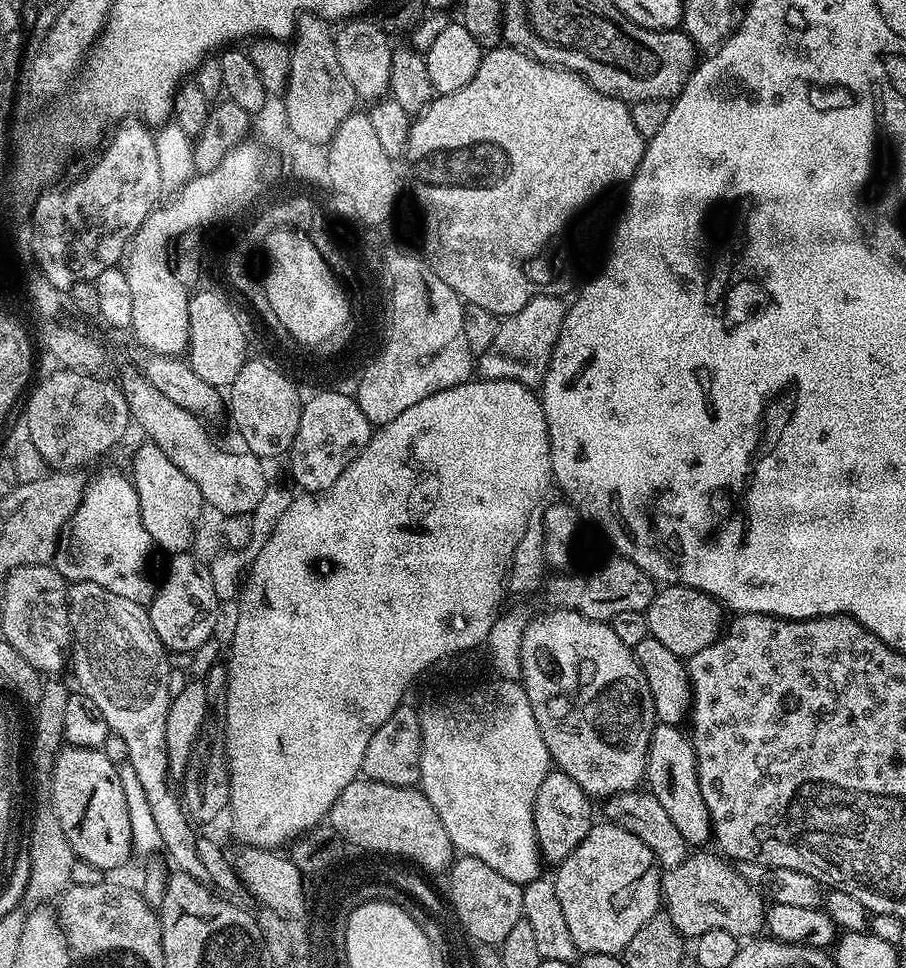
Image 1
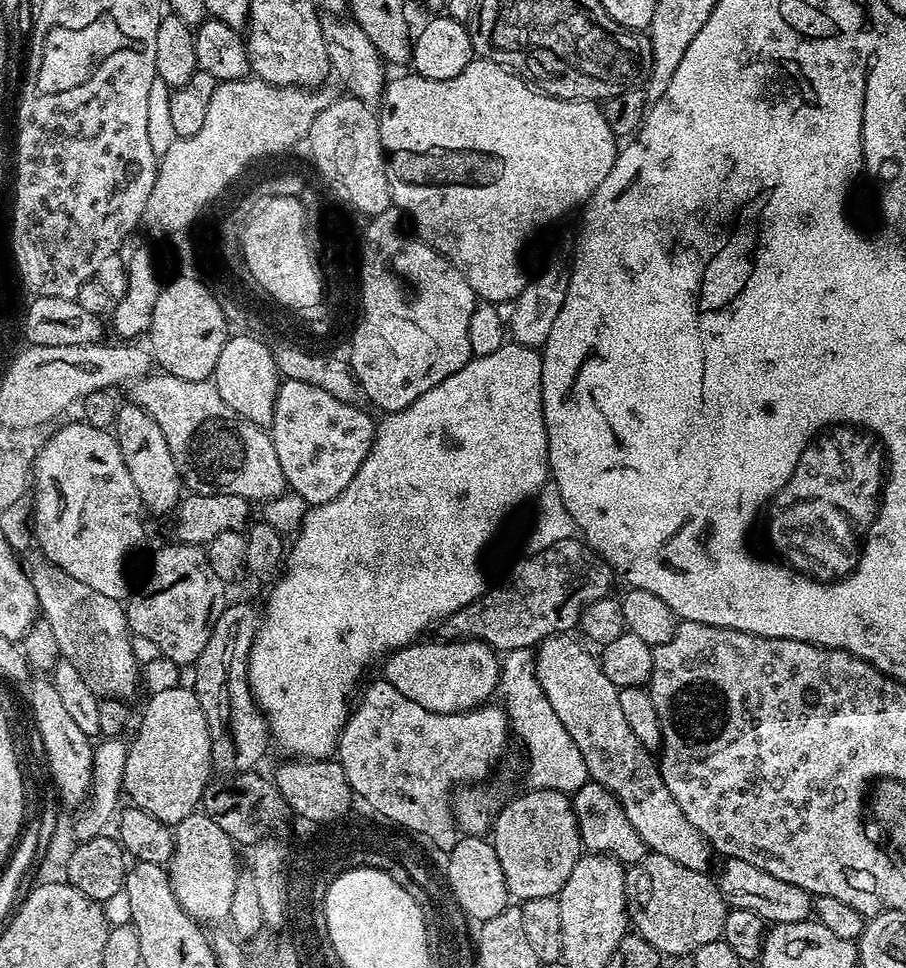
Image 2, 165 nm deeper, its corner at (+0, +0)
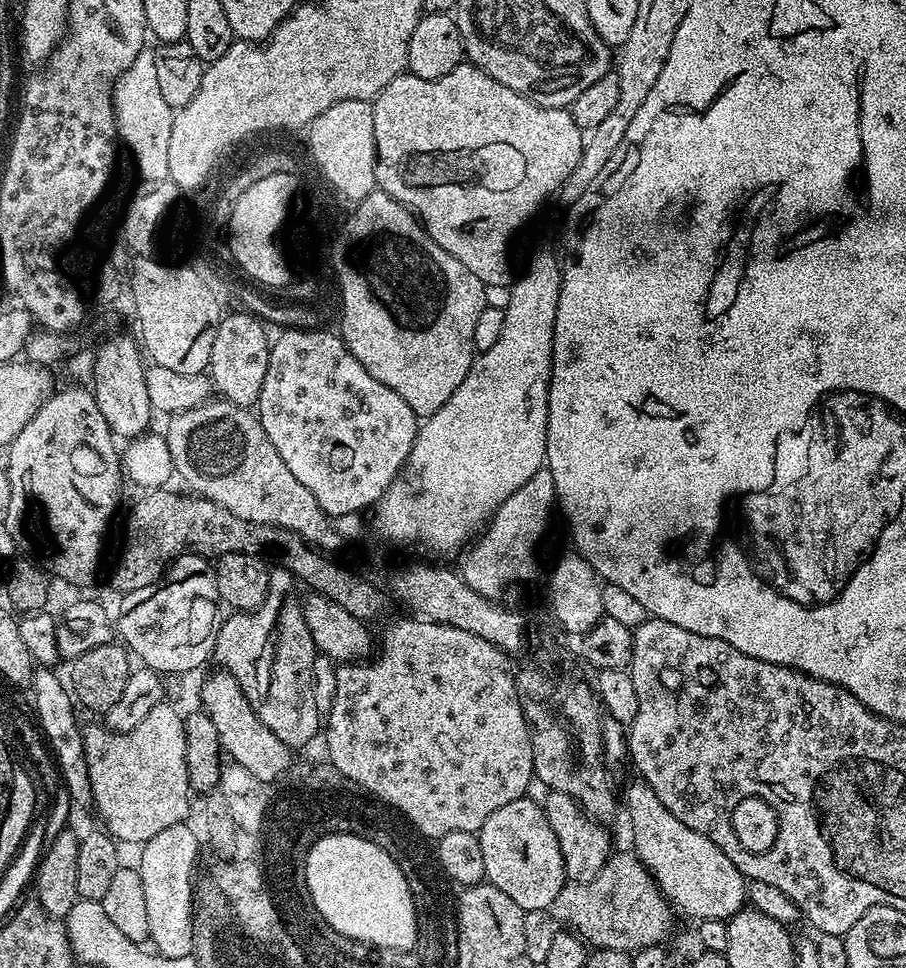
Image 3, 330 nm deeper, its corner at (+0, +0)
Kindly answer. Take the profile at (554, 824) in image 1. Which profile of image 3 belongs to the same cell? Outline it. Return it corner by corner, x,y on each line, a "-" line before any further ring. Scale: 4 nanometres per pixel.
527,798
506,802
502,810
494,810
478,833
482,858
486,865
486,880
506,898
514,898
525,912
543,912
551,909
559,891
566,883
564,859
550,830
543,803

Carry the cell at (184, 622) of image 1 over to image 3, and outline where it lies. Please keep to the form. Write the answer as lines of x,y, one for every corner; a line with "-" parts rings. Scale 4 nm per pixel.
178,556
171,568
155,580
150,586
142,586
142,590
134,590
123,597
120,604
120,617
114,620
115,631
119,639
126,645
133,657
140,659
143,667
151,668
153,672
171,674
203,669
205,663
213,659
216,635
222,623
222,601
218,594
216,569
207,556

